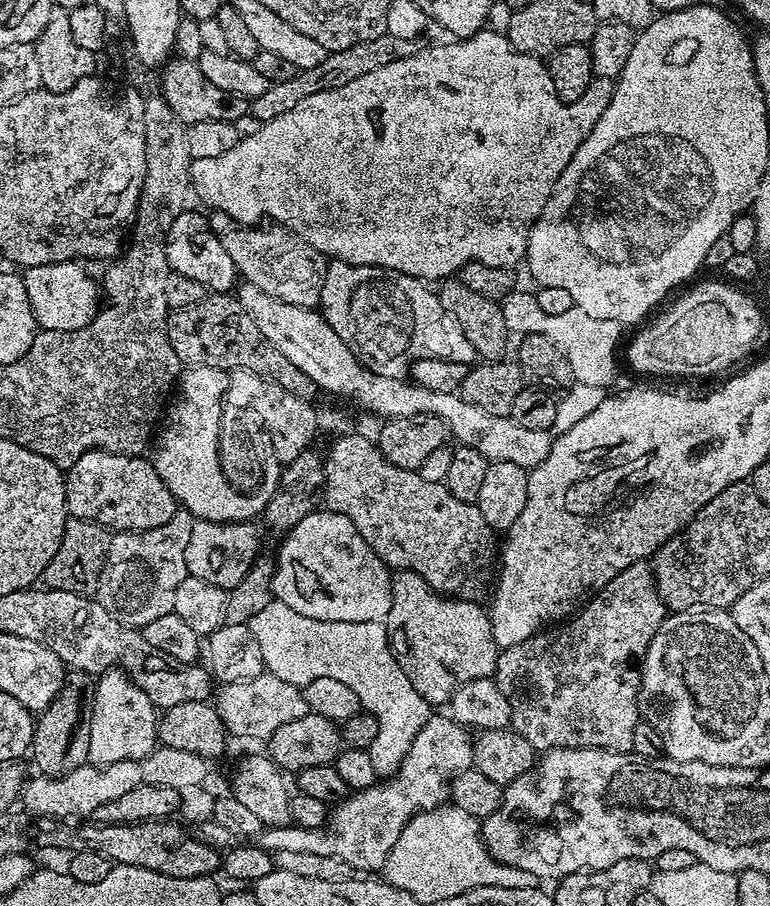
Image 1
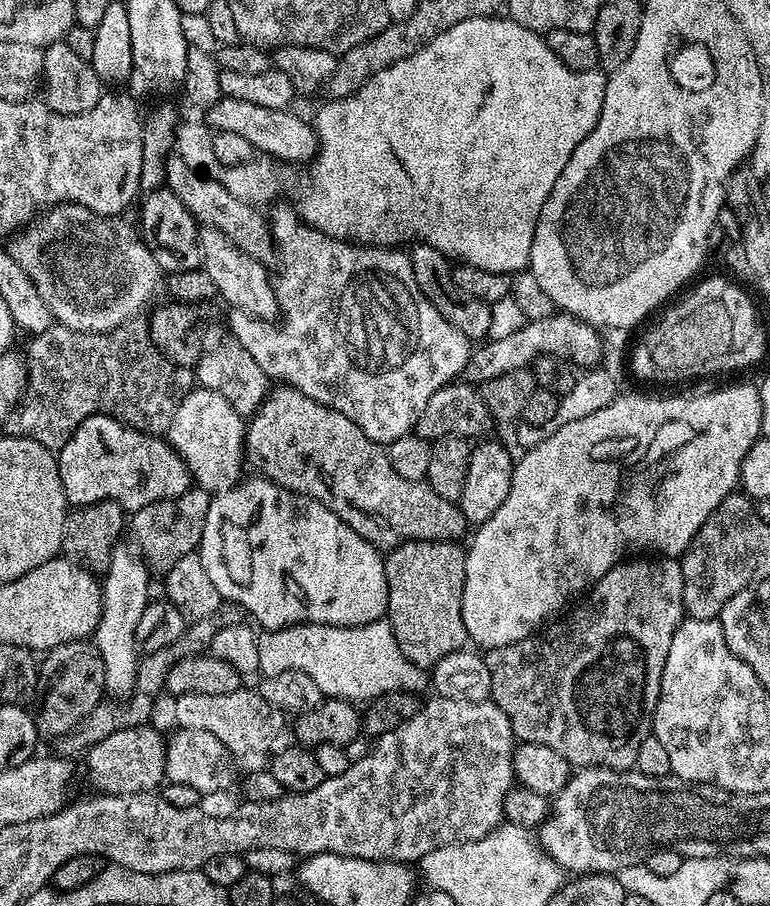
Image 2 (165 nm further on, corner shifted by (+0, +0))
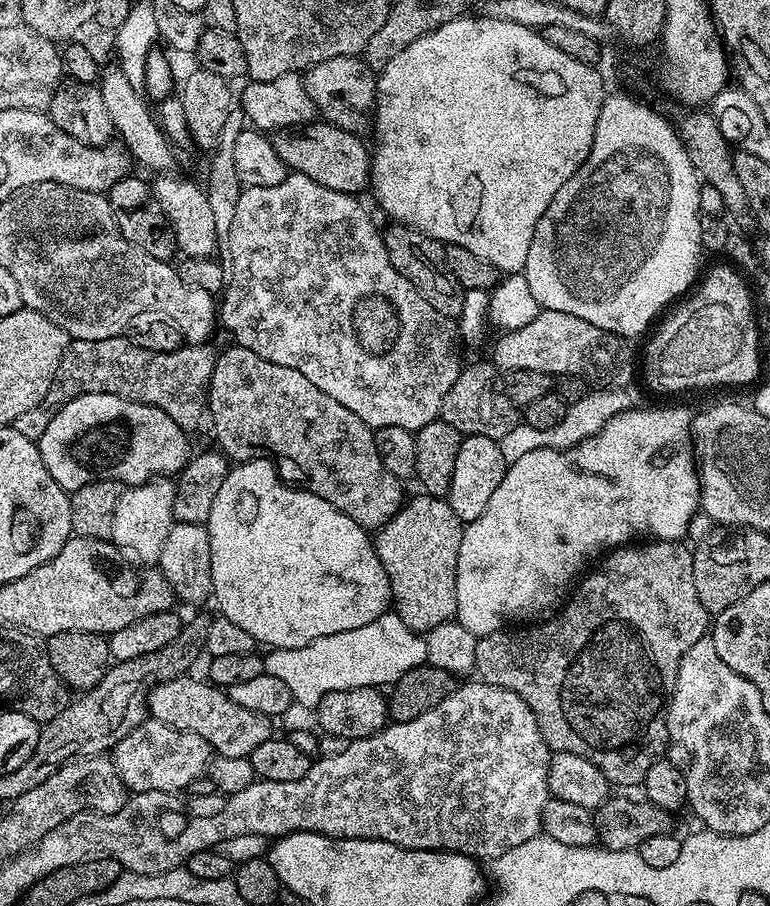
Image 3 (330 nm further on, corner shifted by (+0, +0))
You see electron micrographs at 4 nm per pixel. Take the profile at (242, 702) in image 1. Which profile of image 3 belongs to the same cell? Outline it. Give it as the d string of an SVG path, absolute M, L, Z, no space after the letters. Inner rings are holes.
M195 675L179 676L161 684L155 684L148 694L148 715L166 726L198 734L206 738L216 756L226 758L248 757L250 753L262 746L262 742L273 739L273 721L260 712L245 710L228 697L227 691L216 687L207 679L195 680Z

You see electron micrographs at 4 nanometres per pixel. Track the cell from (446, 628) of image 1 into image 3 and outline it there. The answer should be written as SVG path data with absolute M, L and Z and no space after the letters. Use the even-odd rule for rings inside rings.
M419 495L400 505L390 522L386 522L375 533L374 543L392 587L394 611L400 615L402 622L406 622L406 626L410 626L410 630L426 634L449 623L456 615L456 571L465 524L460 521L458 514L454 514L454 510L450 510L447 499Z

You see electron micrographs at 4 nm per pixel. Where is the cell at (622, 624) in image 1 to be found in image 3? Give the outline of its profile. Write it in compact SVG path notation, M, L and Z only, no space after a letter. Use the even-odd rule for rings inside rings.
M652 540L651 542L636 542L631 546L621 546L607 553L599 561L601 564L597 572L589 571L575 585L574 591L567 597L563 607L559 609L560 616L554 617L553 620L545 619L543 622L533 623L531 626L516 626L511 630L486 634L476 641L475 675L485 684L502 686L506 690L517 692L522 698L522 702L526 702L530 706L530 710L542 730L542 738L552 752L578 754L582 758L594 762L594 766L598 766L598 770L602 770L602 774L606 774L608 783L612 786L621 784L622 787L628 788L631 784L643 785L646 770L650 770L650 766L654 766L654 762L667 753L668 702L672 699L682 654L686 654L686 650L690 650L690 646L694 646L694 642L705 639L710 628L710 614L706 610L706 606L702 606L702 602L698 598L698 589L694 586L694 552L691 547L688 549L686 545L687 543L679 540Z

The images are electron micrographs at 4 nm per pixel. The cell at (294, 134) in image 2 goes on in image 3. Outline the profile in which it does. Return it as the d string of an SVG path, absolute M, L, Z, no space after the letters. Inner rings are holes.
M323 122L305 124L299 130L281 130L271 137L274 150L278 150L278 158L282 158L289 170L314 178L314 182L318 182L318 186L326 186L326 190L353 194L360 194L363 188L365 191L372 178L370 148L360 140L363 139L355 132Z

